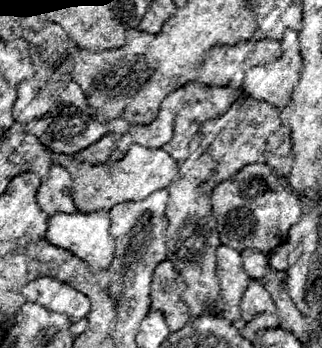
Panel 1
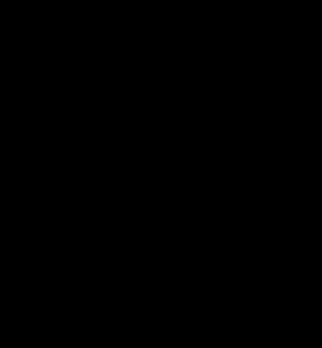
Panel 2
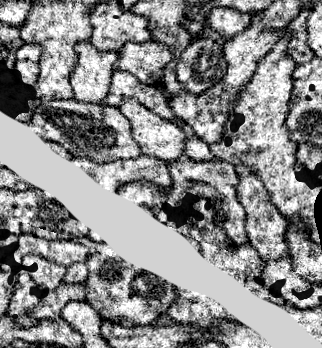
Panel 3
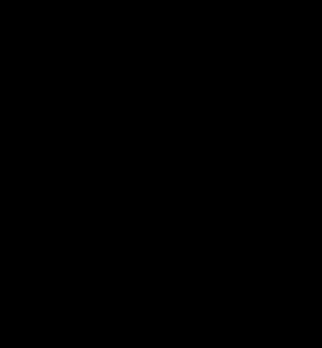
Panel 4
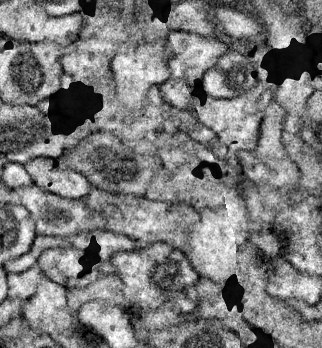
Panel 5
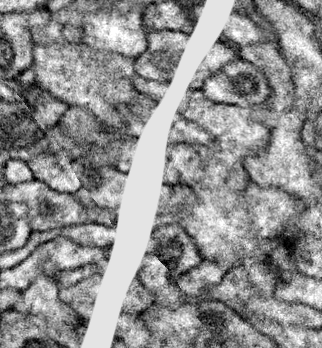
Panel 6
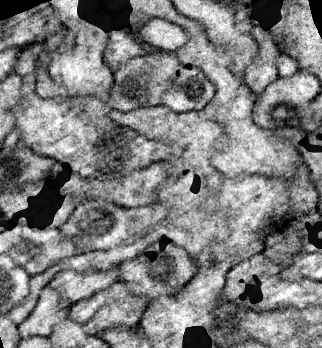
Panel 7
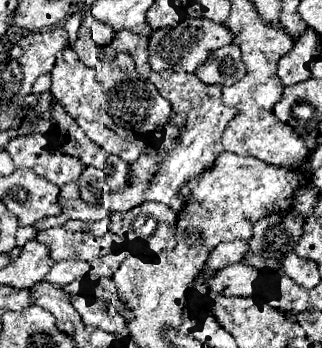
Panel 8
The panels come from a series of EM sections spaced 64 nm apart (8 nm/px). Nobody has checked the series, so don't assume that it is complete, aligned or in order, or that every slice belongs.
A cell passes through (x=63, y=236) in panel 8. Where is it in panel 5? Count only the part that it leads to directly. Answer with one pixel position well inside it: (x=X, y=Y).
(x=65, y=266)

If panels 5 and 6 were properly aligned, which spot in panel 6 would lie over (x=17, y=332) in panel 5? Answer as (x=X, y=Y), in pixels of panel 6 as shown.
(x=4, y=324)

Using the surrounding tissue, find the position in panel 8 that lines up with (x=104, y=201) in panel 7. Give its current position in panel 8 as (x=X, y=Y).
(x=110, y=149)

